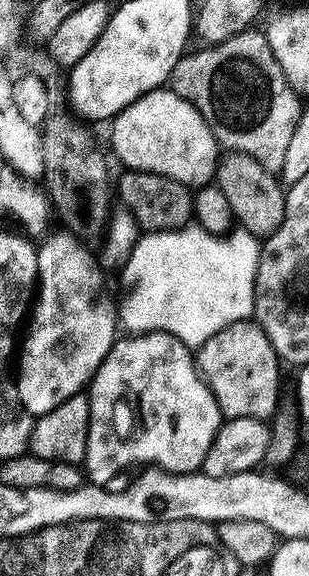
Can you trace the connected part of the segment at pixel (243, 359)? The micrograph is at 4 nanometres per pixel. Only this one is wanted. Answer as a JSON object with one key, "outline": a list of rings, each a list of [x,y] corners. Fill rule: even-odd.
{"outline":[[[254,320],[233,322],[216,332],[196,350],[196,365],[202,381],[209,386],[223,419],[269,419],[278,406],[280,359],[268,336]]]}

